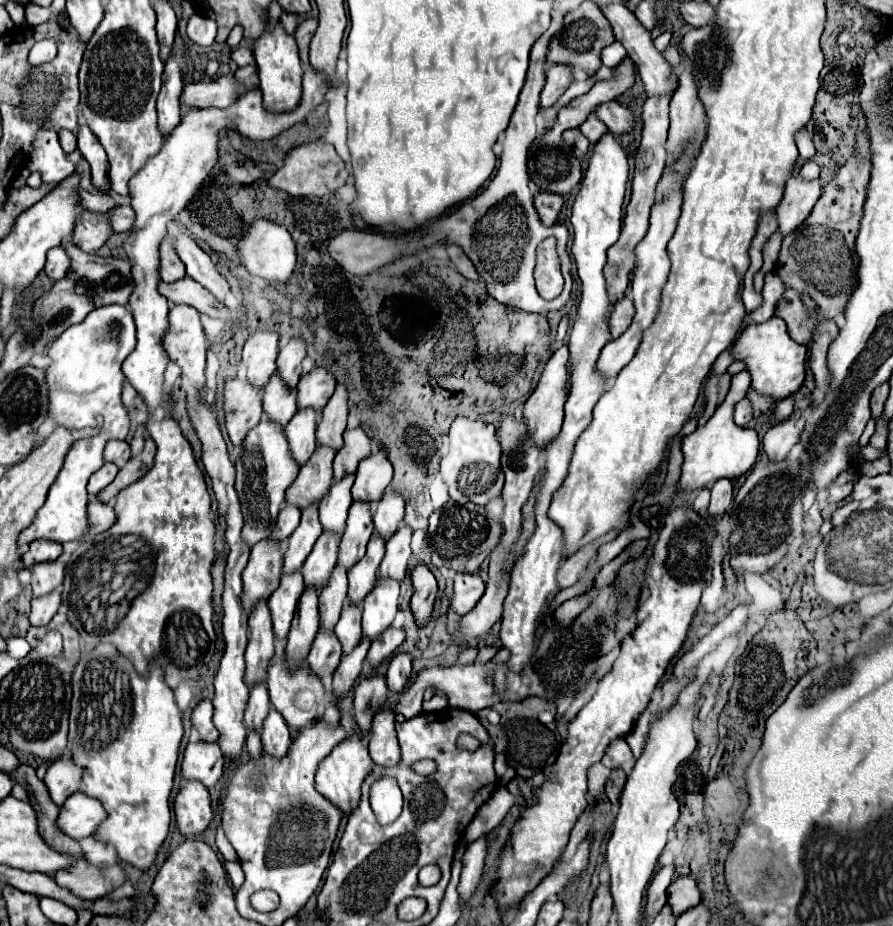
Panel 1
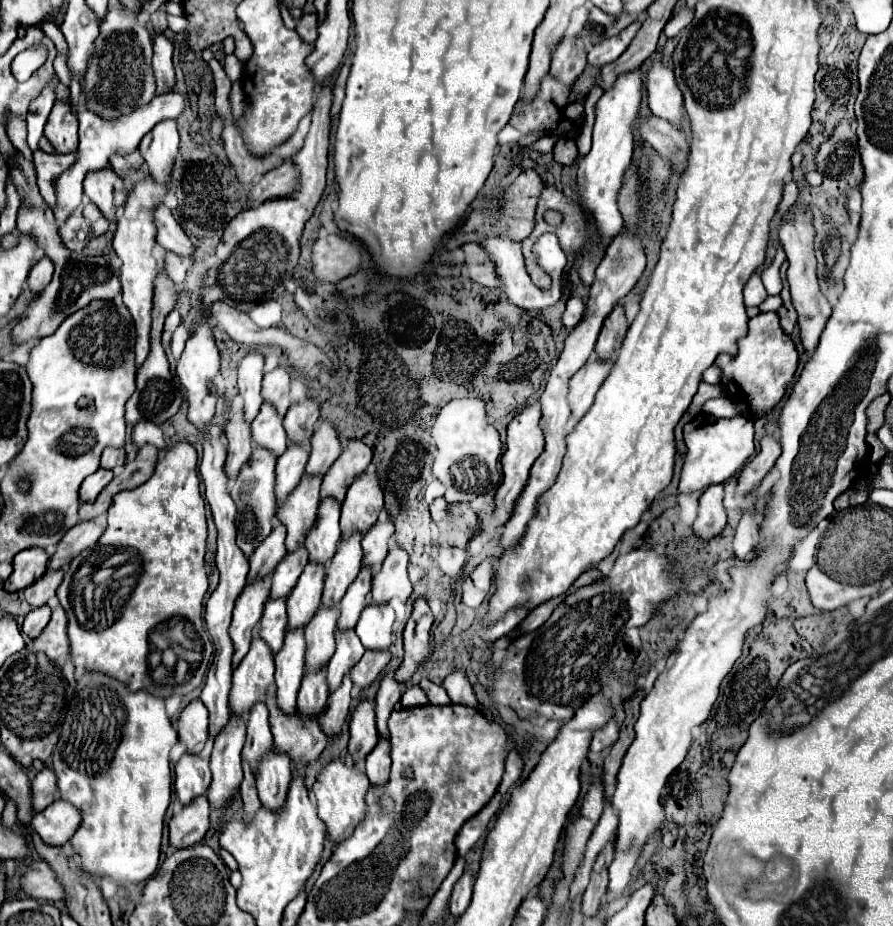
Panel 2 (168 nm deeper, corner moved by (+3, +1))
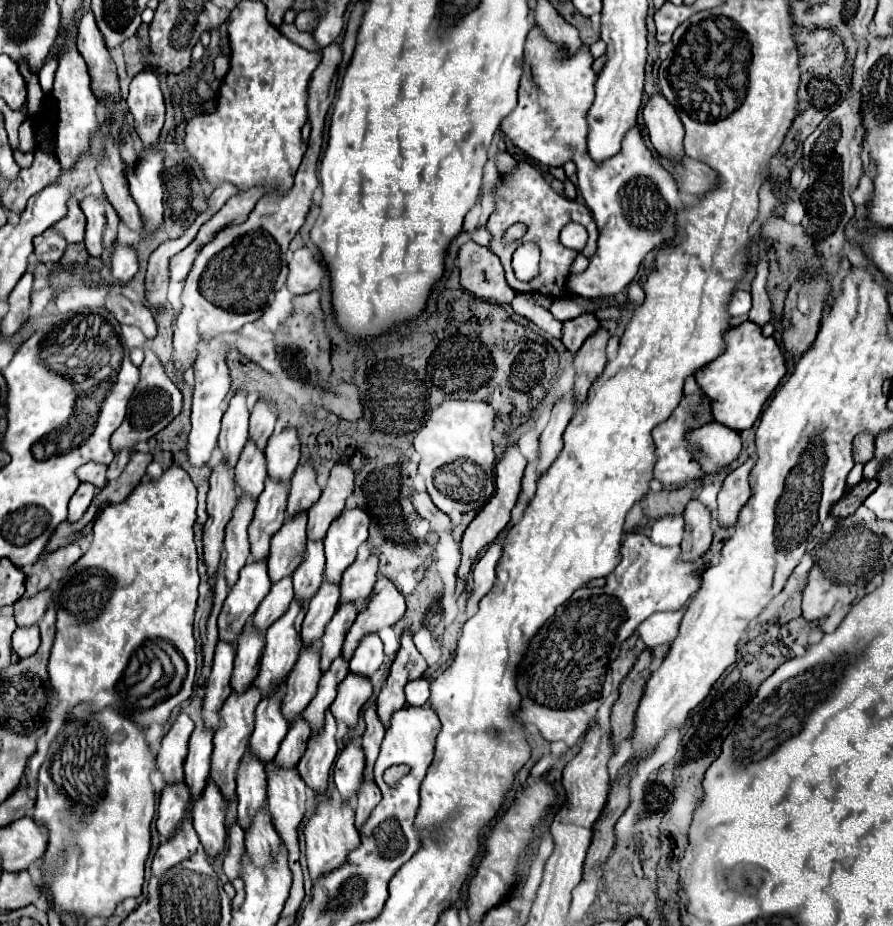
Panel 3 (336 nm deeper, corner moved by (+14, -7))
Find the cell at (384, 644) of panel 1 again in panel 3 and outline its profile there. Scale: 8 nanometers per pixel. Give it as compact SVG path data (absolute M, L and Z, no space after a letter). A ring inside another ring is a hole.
M348 674L338 686L338 696L330 706L336 722L344 722L350 730L358 724L358 716L366 700L372 696L372 682L358 674Z

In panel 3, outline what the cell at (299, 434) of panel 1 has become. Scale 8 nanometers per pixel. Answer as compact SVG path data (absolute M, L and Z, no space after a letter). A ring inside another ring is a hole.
M266 478L266 488L258 498L254 518L248 528L250 552L254 560L266 560L270 552L270 540L286 520L288 486Z

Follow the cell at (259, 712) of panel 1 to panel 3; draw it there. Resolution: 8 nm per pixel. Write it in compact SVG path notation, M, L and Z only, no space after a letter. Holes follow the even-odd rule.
M246 752L238 768L238 824L248 830L256 812L266 802L266 770L252 752Z

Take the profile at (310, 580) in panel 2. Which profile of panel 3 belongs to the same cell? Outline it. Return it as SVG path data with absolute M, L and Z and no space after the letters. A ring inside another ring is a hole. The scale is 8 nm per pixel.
M292 600L288 612L266 630L266 646L260 660L260 672L252 682L262 694L280 686L302 650L300 626L304 620L304 604Z

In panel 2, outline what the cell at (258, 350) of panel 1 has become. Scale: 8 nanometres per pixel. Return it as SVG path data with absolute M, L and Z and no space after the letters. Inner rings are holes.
M251 350L239 364L239 394L243 398L245 418L253 420L263 404L261 380L263 380L263 352Z

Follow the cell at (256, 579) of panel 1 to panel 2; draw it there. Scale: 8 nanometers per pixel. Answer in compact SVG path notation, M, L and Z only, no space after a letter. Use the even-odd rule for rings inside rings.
M271 576L251 580L239 594L233 610L233 622L229 628L229 636L235 646L233 668L243 660L245 652L249 652L249 640L253 638L253 628L263 614L263 606L271 594Z

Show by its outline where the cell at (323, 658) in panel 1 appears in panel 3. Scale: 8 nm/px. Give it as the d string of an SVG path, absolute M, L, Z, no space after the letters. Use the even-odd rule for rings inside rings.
M298 718L294 724L290 724L290 730L280 744L274 764L278 764L278 768L296 768L298 760L302 758L302 752L306 752L308 738L310 738L310 726L302 718Z

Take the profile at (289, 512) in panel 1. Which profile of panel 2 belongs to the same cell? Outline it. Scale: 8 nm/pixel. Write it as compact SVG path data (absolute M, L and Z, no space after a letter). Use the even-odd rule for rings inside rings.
M275 522L273 532L255 548L253 556L249 558L251 576L265 576L265 572L273 572L279 560L287 554L285 536L287 536L287 528L281 522Z

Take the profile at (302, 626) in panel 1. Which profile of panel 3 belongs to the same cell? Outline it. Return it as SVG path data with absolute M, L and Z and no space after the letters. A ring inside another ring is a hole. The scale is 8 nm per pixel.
M276 688L274 692L266 694L256 708L256 728L250 738L250 752L262 762L274 760L282 738L288 732L288 724L280 712L282 690Z

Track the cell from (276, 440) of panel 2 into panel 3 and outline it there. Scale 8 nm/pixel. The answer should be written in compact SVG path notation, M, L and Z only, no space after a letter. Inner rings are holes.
M246 444L238 464L236 464L236 488L256 500L264 490L266 480L266 458L264 452L258 452L254 444Z

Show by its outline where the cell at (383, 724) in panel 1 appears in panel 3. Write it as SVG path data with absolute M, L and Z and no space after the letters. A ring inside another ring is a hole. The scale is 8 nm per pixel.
M362 782L362 788L358 792L358 800L356 800L356 828L360 828L366 818L370 816L370 812L376 808L376 804L380 802L380 790L374 782Z

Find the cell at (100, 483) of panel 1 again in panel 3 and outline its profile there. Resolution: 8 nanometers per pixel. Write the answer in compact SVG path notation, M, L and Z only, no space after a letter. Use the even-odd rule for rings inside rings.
M80 484L68 504L68 522L78 522L78 518L88 510L96 488L92 484Z

